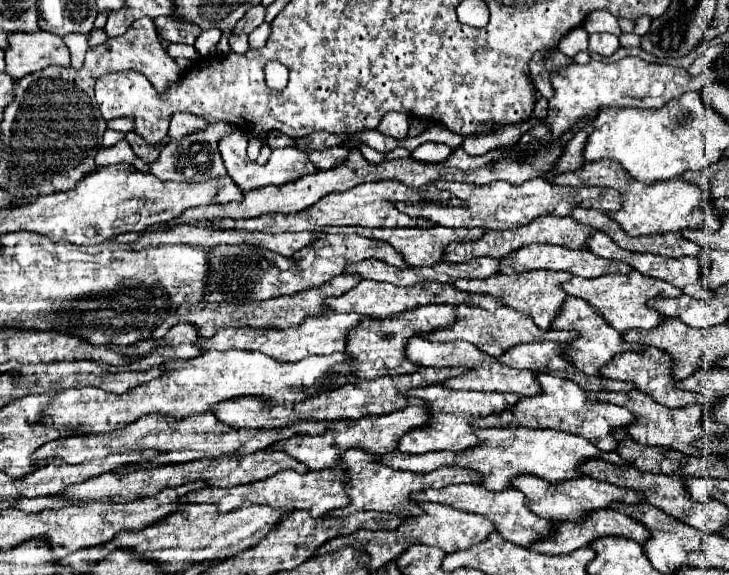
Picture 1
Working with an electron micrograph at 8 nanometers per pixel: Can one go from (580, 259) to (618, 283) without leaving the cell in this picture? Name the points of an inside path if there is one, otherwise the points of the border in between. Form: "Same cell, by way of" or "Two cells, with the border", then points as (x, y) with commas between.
Two cells, with the border (572, 277), (580, 276), (581, 278), (593, 279), (598, 278), (599, 276), (603, 276), (603, 274), (628, 274), (629, 272), (633, 271)

